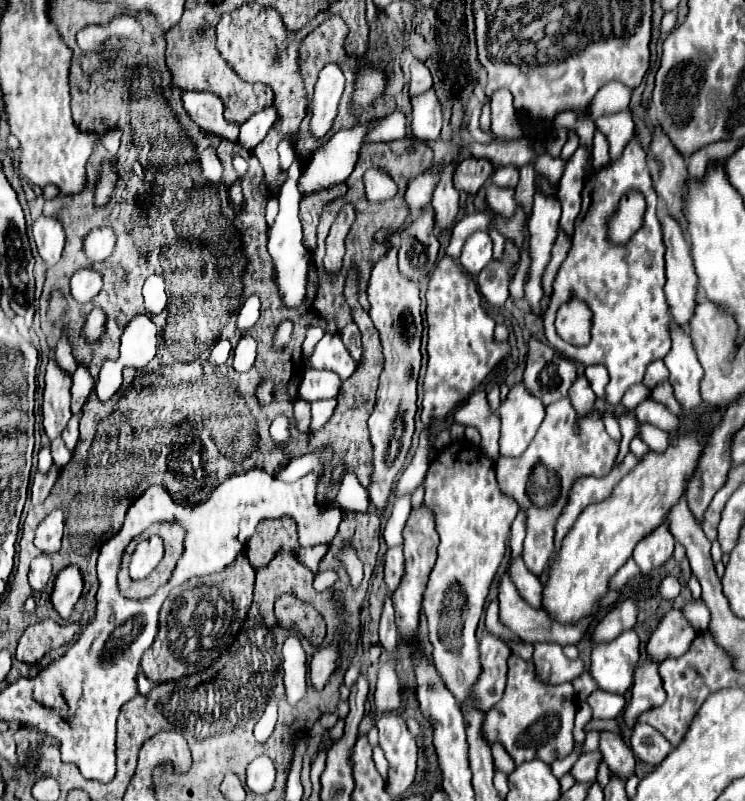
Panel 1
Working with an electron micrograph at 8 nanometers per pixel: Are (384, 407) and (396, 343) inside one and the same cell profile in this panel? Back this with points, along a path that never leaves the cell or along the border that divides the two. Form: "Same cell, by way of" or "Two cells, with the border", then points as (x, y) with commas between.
Same cell, by way of (399, 379)

